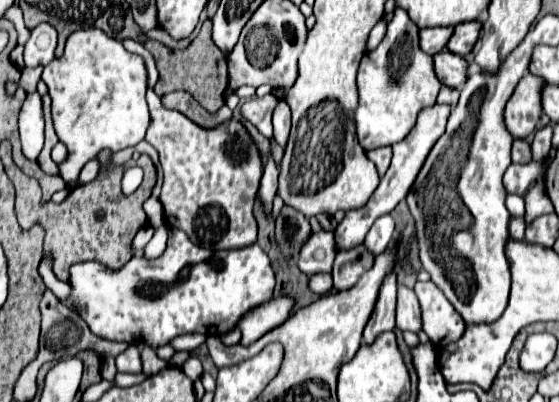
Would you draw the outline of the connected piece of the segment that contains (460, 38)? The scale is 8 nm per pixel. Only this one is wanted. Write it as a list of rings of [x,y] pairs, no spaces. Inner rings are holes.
[[[464,21],[464,23],[456,25],[454,33],[448,41],[448,51],[456,53],[456,55],[468,55],[468,49],[472,49],[472,45],[476,45],[476,41],[480,37],[480,29],[482,29],[482,25],[478,21]]]

